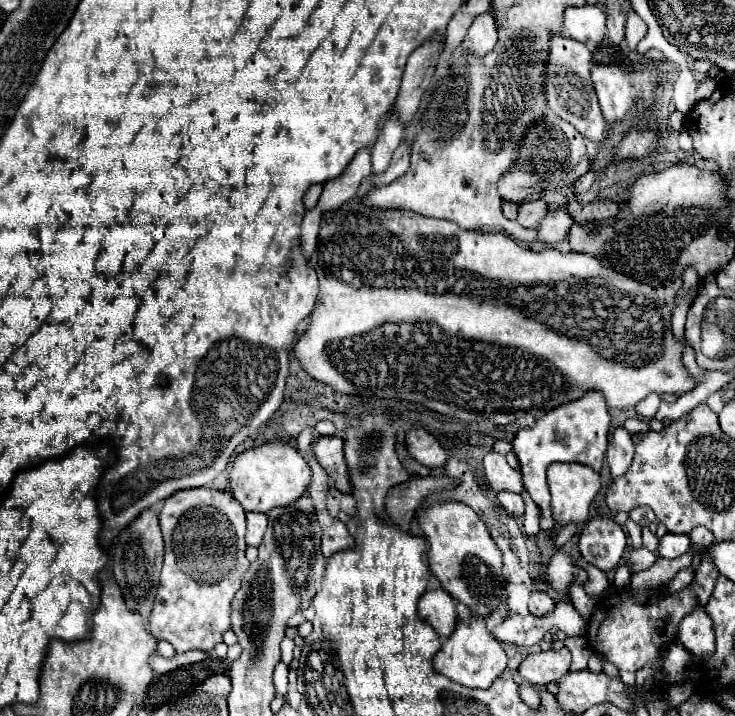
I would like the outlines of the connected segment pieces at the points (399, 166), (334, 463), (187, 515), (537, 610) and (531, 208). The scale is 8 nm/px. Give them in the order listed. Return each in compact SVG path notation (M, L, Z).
M402 141L402 143L398 145L398 149L394 151L394 155L392 155L392 163L390 163L390 167L386 169L384 175L374 177L374 183L378 183L378 185L386 185L386 183L390 183L390 181L402 177L402 175L408 171L408 167L410 167L410 151L412 151L412 143Z
M320 437L314 445L314 453L324 471L334 479L334 487L342 493L352 493L352 483L348 477L348 465L344 459L344 439L342 437Z
M206 487L184 489L164 501L160 513L160 527L164 535L164 567L150 617L150 631L156 639L166 639L172 643L176 653L186 653L192 649L212 651L218 643L222 643L224 631L230 629L230 601L240 589L242 575L250 567L248 559L244 557L244 513L244 507L228 491Z
M534 591L530 595L530 601L528 601L528 611L532 615L544 615L544 613L550 613L554 609L554 599L548 595L548 593L542 593L542 591Z
M542 199L522 203L518 209L518 223L522 227L536 227L542 223L544 217L546 217L546 201Z

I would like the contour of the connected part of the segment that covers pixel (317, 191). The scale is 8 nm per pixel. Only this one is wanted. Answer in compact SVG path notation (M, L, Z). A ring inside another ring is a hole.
M314 184L308 189L308 193L304 195L304 207L306 209L311 209L316 206L322 190L323 186L321 184Z

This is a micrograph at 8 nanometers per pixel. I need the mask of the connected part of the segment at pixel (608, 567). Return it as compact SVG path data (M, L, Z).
M608 517L592 519L580 535L582 557L604 573L614 571L620 565L626 545L624 529Z

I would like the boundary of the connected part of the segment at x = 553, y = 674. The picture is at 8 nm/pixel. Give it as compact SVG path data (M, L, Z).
M562 647L560 651L540 651L530 653L518 667L518 675L532 685L548 685L560 681L570 671L570 651Z

